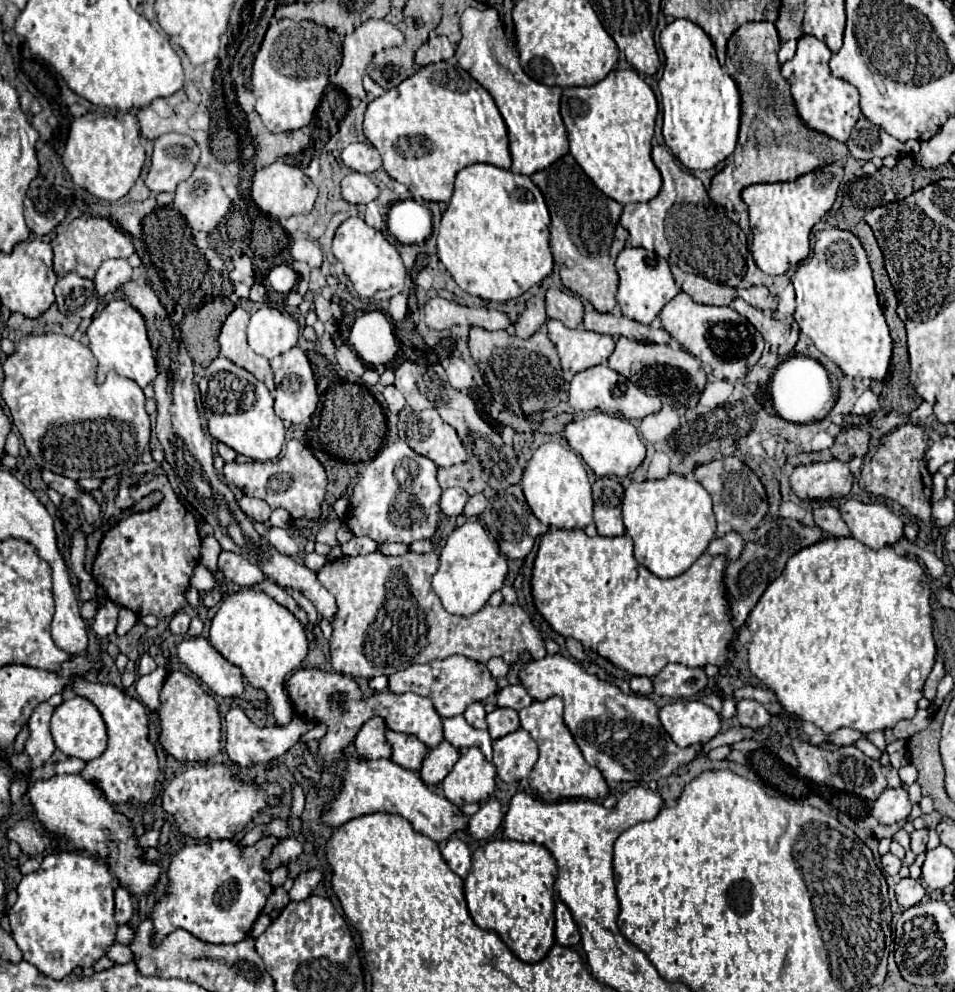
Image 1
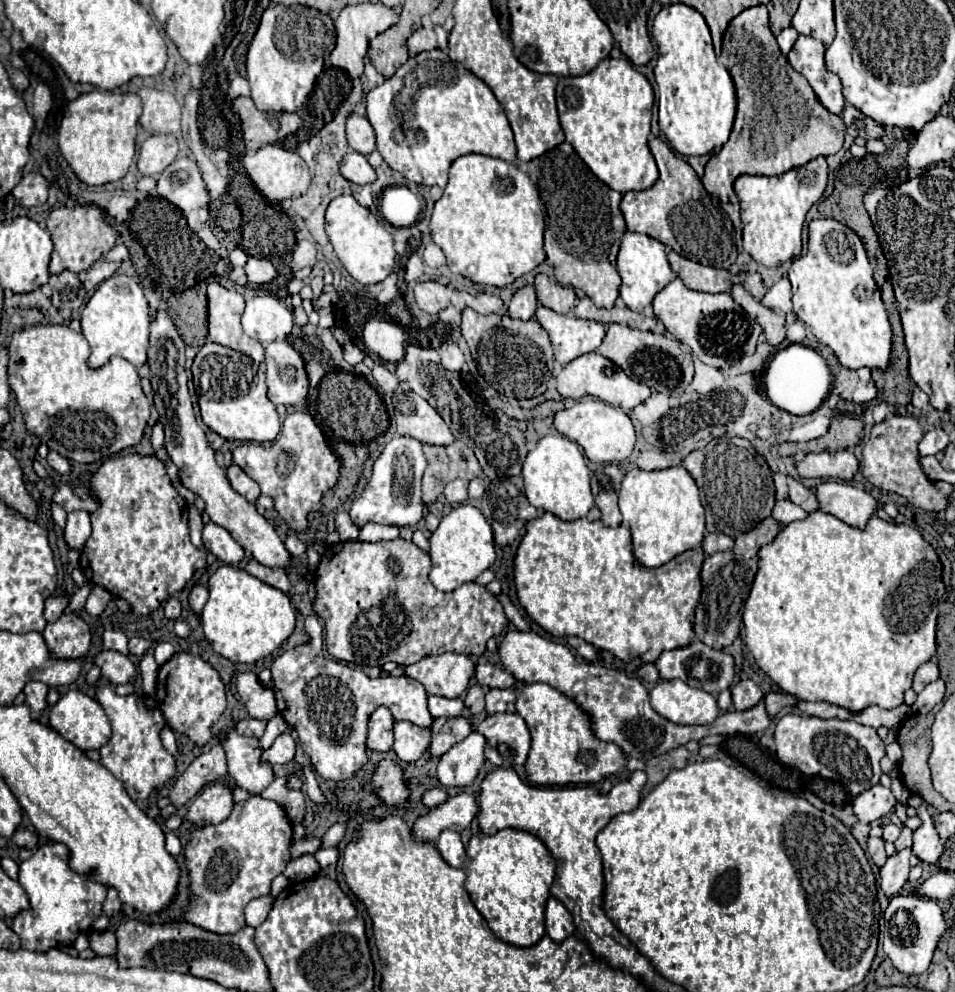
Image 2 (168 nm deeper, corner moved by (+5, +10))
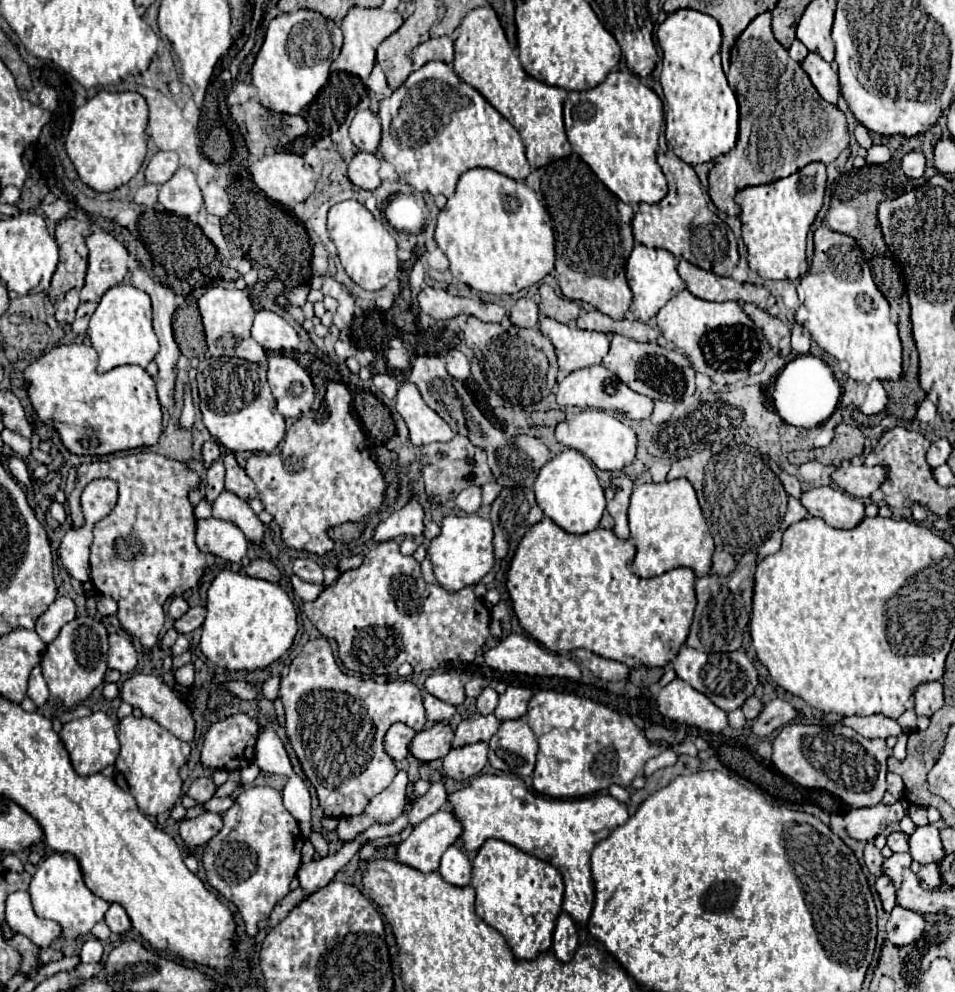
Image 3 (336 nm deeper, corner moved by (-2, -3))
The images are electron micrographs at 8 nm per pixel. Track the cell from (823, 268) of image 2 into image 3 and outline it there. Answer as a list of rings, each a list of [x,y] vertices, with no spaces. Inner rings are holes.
[[[825,226],[815,230],[813,242],[815,254],[811,268],[797,286],[801,306],[794,317],[799,324],[795,323],[791,329],[792,351],[797,355],[814,355],[825,361],[834,373],[847,374],[857,382],[899,380],[901,340],[897,324],[891,316],[889,302],[873,282],[871,268],[859,244],[851,236]]]

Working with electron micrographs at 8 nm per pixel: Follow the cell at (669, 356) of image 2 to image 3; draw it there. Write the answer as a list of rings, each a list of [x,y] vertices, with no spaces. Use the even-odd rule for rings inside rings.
[[[615,334],[611,340],[611,348],[607,356],[603,358],[603,366],[609,368],[621,382],[625,382],[631,390],[649,396],[653,400],[665,400],[665,402],[681,402],[683,398],[691,396],[695,392],[695,370],[691,368],[691,362],[675,352],[661,348],[657,342],[635,342],[621,334]]]

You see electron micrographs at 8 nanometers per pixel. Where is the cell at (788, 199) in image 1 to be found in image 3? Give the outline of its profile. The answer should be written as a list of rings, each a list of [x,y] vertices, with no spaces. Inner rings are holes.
[[[811,162],[787,178],[739,190],[735,202],[741,208],[741,232],[749,252],[749,268],[761,278],[795,280],[807,272],[805,240],[819,208],[823,206],[825,182],[825,164]],[[771,264],[775,264],[775,274],[771,274]]]

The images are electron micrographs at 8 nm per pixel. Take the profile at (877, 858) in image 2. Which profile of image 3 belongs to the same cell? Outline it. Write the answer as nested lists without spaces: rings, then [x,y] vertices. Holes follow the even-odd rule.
[[[867,842],[867,844],[865,844],[863,860],[865,860],[865,866],[867,866],[869,874],[873,874],[873,876],[881,876],[881,864],[883,864],[885,858],[881,856],[881,852],[875,848],[873,842]]]

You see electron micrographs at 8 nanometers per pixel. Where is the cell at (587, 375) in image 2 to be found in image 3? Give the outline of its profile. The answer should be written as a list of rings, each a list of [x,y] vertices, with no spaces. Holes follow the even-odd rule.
[[[589,366],[583,370],[575,370],[567,374],[557,388],[557,404],[561,408],[565,406],[579,406],[579,408],[595,408],[605,412],[621,412],[629,420],[643,420],[649,418],[653,412],[653,400],[633,392],[627,384],[623,384],[613,372],[609,372],[605,366]]]

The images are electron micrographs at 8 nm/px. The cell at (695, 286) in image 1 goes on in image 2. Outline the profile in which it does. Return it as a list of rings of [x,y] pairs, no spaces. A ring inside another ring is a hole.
[[[670,251],[668,261],[672,271],[684,281],[688,289],[706,291],[706,293],[720,293],[720,269],[704,267],[696,261],[680,257],[678,253]]]

